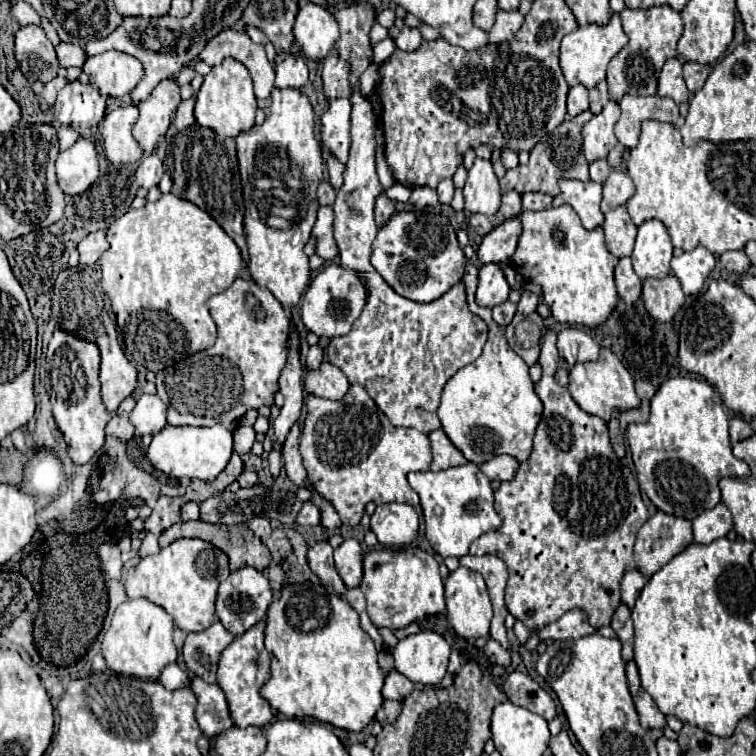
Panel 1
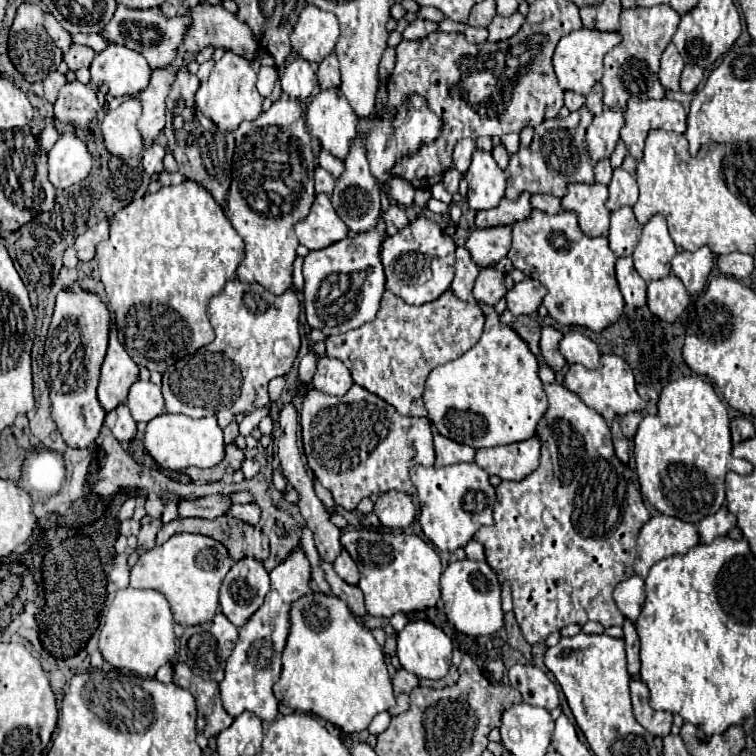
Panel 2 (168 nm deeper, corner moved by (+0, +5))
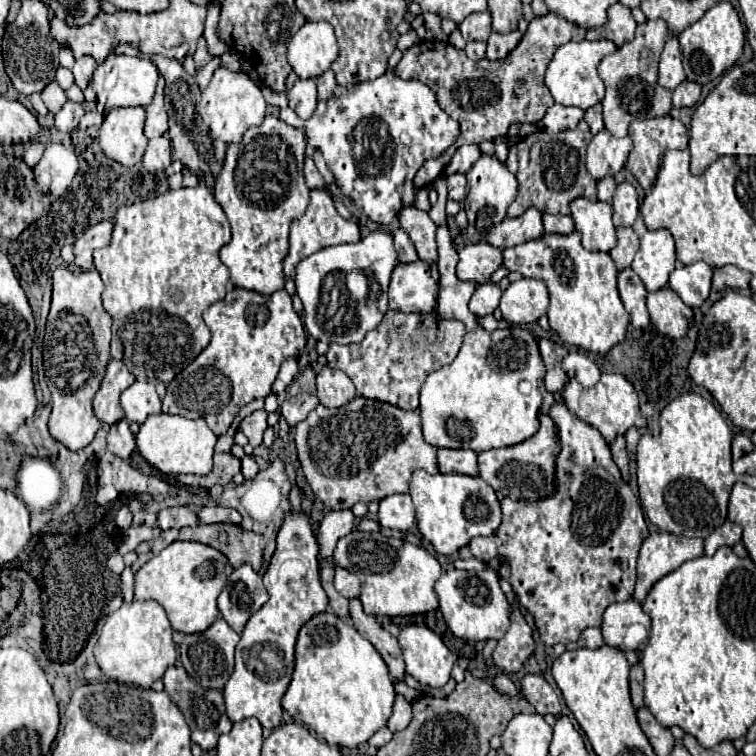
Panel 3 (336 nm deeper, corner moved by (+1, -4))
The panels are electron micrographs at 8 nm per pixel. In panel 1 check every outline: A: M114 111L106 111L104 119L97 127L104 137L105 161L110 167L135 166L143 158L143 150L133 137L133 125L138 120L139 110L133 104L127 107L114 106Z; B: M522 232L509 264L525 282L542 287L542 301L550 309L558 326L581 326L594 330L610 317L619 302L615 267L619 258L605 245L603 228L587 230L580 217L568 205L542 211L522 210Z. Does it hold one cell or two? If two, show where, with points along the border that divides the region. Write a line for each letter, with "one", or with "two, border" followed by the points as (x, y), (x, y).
A: one
B: one

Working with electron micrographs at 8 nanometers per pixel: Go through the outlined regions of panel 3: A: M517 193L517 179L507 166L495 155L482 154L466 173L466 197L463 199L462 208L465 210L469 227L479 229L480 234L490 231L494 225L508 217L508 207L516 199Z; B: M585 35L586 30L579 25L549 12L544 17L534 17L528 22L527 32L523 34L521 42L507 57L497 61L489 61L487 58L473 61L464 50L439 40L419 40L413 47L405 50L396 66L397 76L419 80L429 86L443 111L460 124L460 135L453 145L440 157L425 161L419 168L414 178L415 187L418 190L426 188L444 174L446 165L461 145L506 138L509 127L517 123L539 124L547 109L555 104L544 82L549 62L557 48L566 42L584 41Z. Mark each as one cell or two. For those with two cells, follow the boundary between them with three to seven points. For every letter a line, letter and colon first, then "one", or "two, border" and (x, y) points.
A: one
B: one

